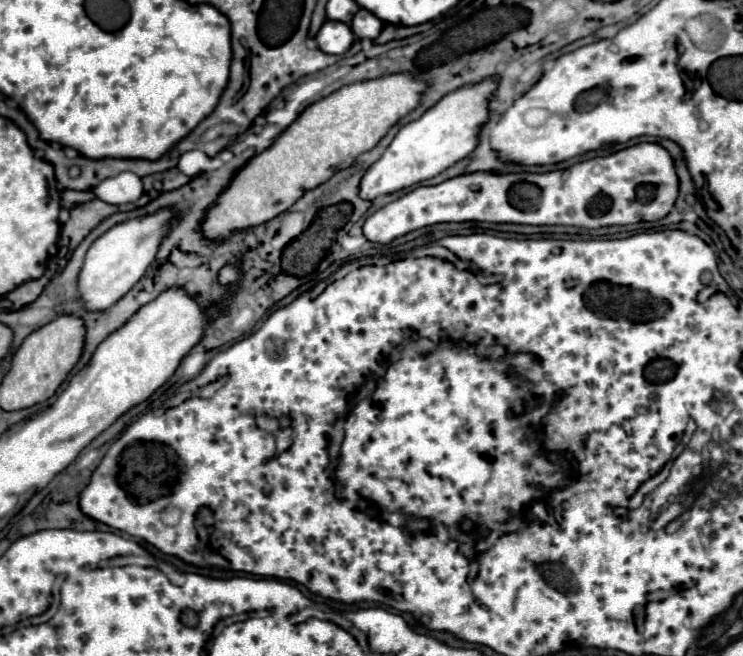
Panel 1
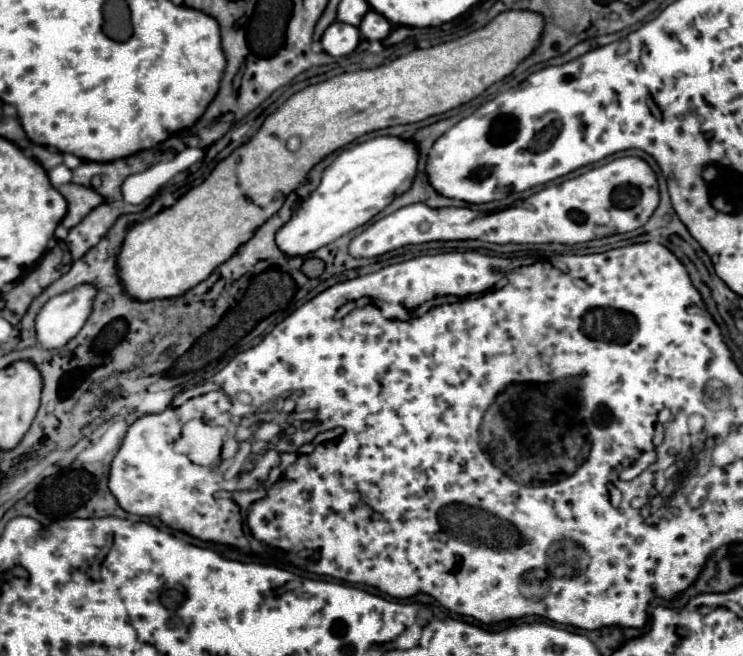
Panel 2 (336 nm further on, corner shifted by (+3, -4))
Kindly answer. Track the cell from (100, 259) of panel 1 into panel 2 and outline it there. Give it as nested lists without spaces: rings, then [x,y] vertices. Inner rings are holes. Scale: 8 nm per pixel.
[[[77,287],[75,291],[69,291],[69,293],[49,299],[41,307],[41,311],[37,313],[37,319],[35,319],[35,333],[37,333],[39,347],[59,349],[67,341],[71,341],[81,331],[83,323],[87,321],[87,315],[91,313],[91,299],[93,297],[95,297],[95,291],[91,291],[91,287]]]

